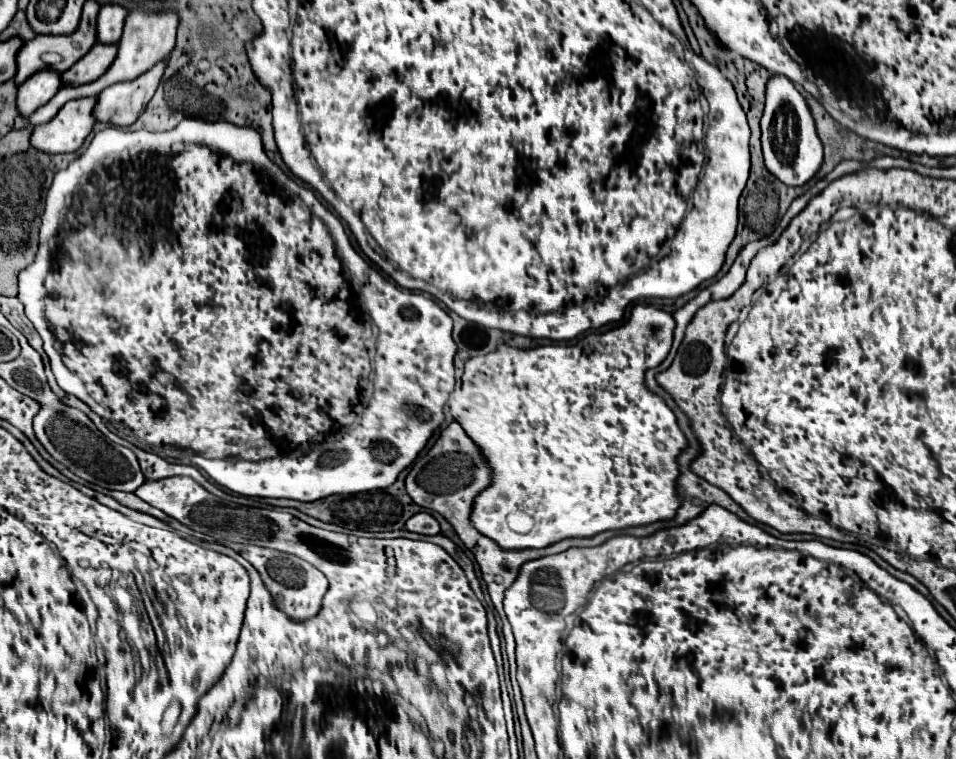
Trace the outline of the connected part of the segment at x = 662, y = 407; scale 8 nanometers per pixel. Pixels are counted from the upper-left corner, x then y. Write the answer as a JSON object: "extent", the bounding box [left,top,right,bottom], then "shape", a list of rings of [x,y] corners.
{"extent":[448,306,686,548],"shape":[[[634,306],[632,316],[626,324],[616,326],[606,332],[592,332],[578,340],[576,344],[544,344],[530,350],[518,350],[518,348],[498,348],[498,352],[490,352],[486,356],[476,356],[466,362],[464,374],[462,374],[462,386],[458,394],[454,394],[448,400],[450,414],[456,422],[466,428],[466,434],[482,448],[482,454],[486,456],[488,464],[494,468],[494,480],[486,492],[482,492],[474,504],[474,526],[490,536],[494,542],[498,542],[502,548],[544,548],[552,542],[558,542],[562,538],[570,536],[594,536],[602,530],[620,530],[628,526],[638,524],[650,524],[656,520],[670,520],[674,518],[674,512],[678,508],[676,498],[676,456],[686,446],[686,438],[676,426],[676,416],[672,410],[664,404],[664,400],[644,386],[644,372],[648,368],[658,366],[672,346],[672,334],[674,334],[676,322],[672,314],[658,310],[654,306]]]}

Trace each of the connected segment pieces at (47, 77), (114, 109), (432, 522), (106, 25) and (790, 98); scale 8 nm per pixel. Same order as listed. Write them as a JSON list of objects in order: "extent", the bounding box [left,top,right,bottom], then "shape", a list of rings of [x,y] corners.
[{"extent":[18,70,62,118],"shape":[[[40,70],[26,78],[18,86],[18,112],[28,118],[36,108],[54,98],[54,94],[60,90],[60,84],[62,76],[56,70]]]},{"extent":[94,58,168,126],"shape":[[[168,58],[160,60],[154,68],[150,68],[136,80],[112,84],[104,92],[100,92],[96,112],[94,112],[96,120],[112,126],[134,124],[136,118],[144,112],[150,98],[154,96],[158,82],[166,70],[166,64]]]},{"extent":[406,512,440,534],"shape":[[[420,512],[420,514],[414,514],[406,522],[406,530],[418,532],[418,534],[440,534],[440,524],[438,524],[438,520],[432,514]]]},{"extent":[98,4,126,44],"shape":[[[104,4],[98,12],[98,42],[116,44],[122,36],[126,14],[120,4]]]},{"extent":[760,76,822,186],"shape":[[[770,76],[766,82],[766,106],[760,120],[762,152],[766,168],[788,186],[806,184],[822,164],[822,142],[814,128],[814,118],[802,94],[786,76]]]}]

